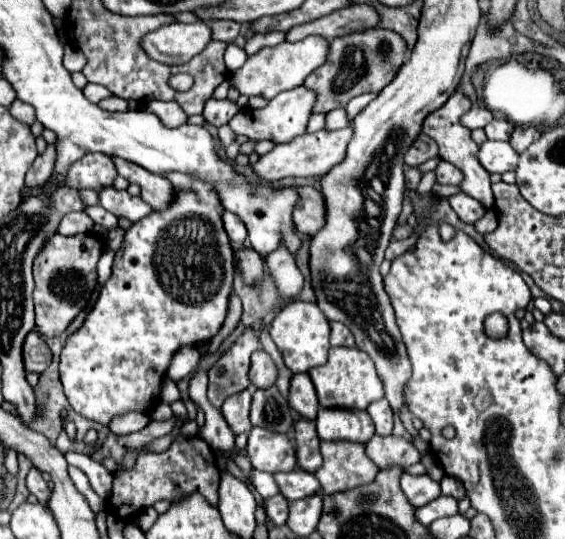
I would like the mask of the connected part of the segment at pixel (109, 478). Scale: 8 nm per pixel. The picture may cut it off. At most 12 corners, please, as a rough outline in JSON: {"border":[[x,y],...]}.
{"border":[[65,454],[71,466],[89,476],[93,490],[107,500],[113,474],[91,456]]}

